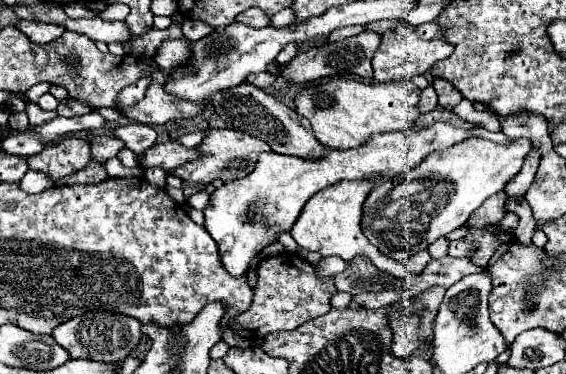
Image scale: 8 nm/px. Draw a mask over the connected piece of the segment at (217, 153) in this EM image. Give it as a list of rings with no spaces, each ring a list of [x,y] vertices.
[[[210,129],[206,131],[206,137],[202,139],[202,143],[196,147],[198,157],[180,165],[178,169],[172,171],[172,175],[184,179],[184,181],[192,181],[192,183],[214,183],[214,181],[224,181],[230,183],[234,179],[242,179],[246,177],[250,171],[254,171],[254,165],[258,161],[258,155],[262,151],[270,151],[270,145],[266,145],[262,139],[250,137],[244,131],[234,131],[234,129]]]

